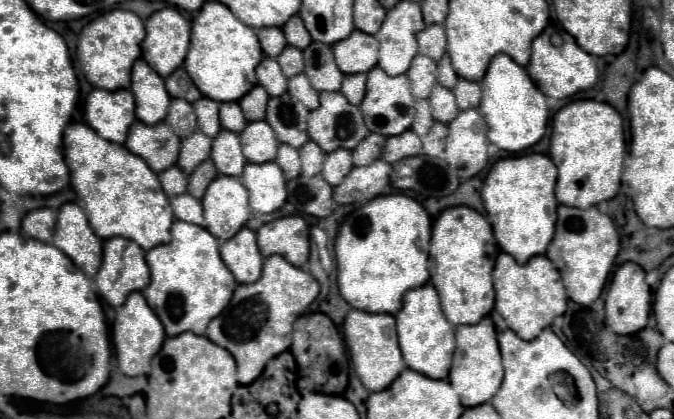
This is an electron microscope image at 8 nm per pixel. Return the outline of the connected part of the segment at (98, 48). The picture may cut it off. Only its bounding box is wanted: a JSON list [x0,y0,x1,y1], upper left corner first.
[78,9,144,91]

